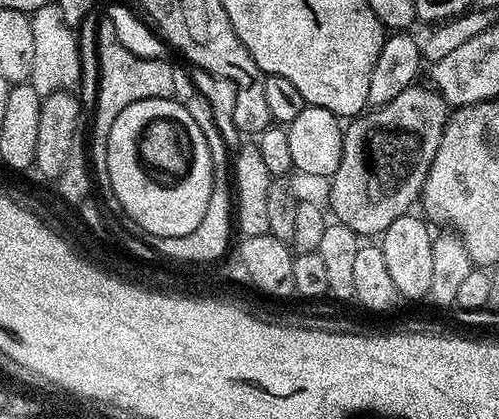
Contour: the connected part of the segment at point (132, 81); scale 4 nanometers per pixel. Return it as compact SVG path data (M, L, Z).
M102 18L97 26L97 59L98 59L98 81L97 81L97 107L91 115L93 120L93 144L88 144L87 155L91 160L91 175L101 185L108 184L109 174L107 173L107 137L111 133L111 125L127 105L135 105L135 101L147 101L148 99L171 99L174 98L174 64L168 63L168 58L148 59L147 57L136 56L131 53L116 37L115 26L109 19Z

